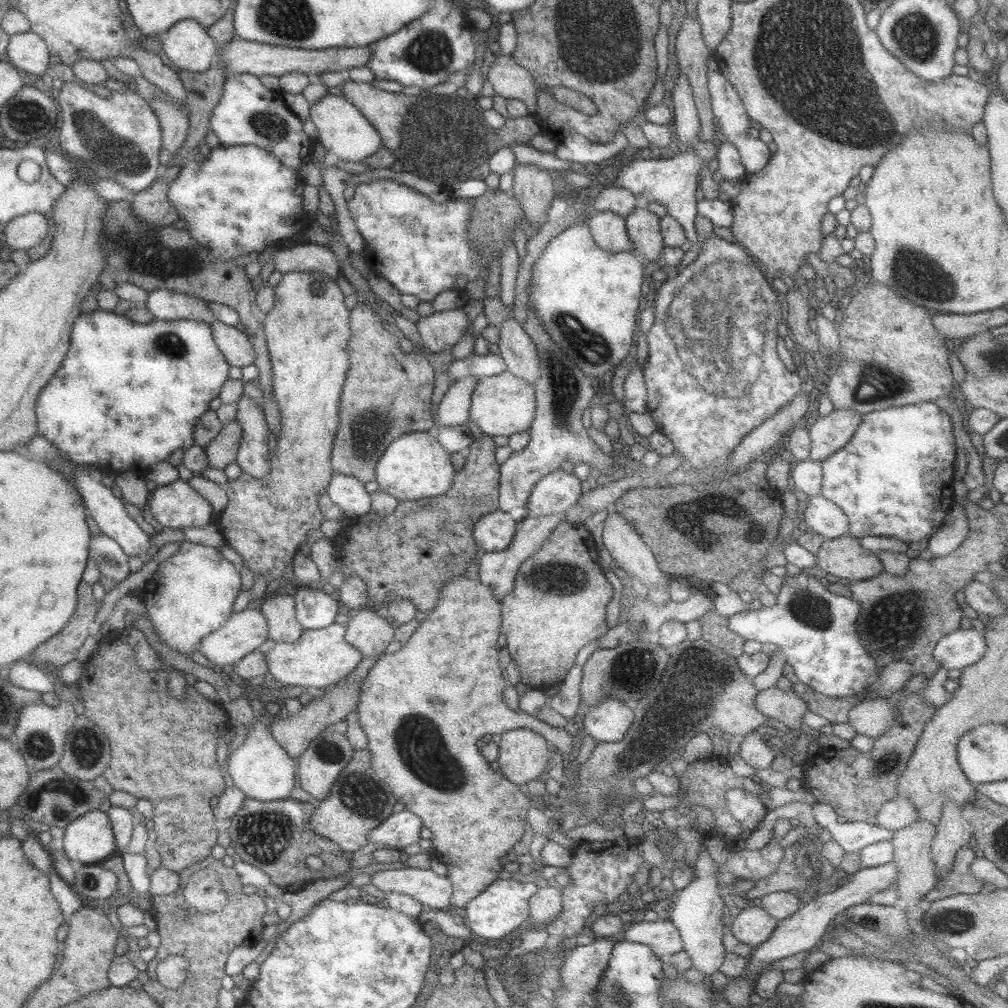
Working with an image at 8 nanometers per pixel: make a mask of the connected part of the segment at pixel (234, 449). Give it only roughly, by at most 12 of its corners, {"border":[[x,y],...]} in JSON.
{"border":[[223,425],[205,447],[208,466],[225,470],[236,460],[242,426]]}

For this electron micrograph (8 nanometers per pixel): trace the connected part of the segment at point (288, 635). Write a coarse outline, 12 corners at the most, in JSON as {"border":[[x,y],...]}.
{"border":[[295,596],[266,599],[269,640],[296,642],[297,622]]}

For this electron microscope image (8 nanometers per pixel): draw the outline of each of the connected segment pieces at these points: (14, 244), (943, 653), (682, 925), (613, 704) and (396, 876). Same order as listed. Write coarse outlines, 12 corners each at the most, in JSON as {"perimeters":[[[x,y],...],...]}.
{"perimeters":[[[30,212],[8,222],[1,236],[10,249],[28,250],[52,224]],[[958,629],[932,652],[940,668],[976,664],[988,645],[983,632]],[[706,847],[677,892],[672,922],[709,979],[726,951],[724,898]],[[613,697],[579,714],[586,734],[620,742],[635,721],[632,704]],[[401,866],[372,874],[382,892],[432,909],[451,904],[453,886],[432,869]]]}

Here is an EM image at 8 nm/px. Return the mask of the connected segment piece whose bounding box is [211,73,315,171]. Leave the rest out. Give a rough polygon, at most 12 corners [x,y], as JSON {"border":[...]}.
{"border":[[227,78],[211,117],[224,147],[255,145],[298,171],[315,139],[282,92]]}

